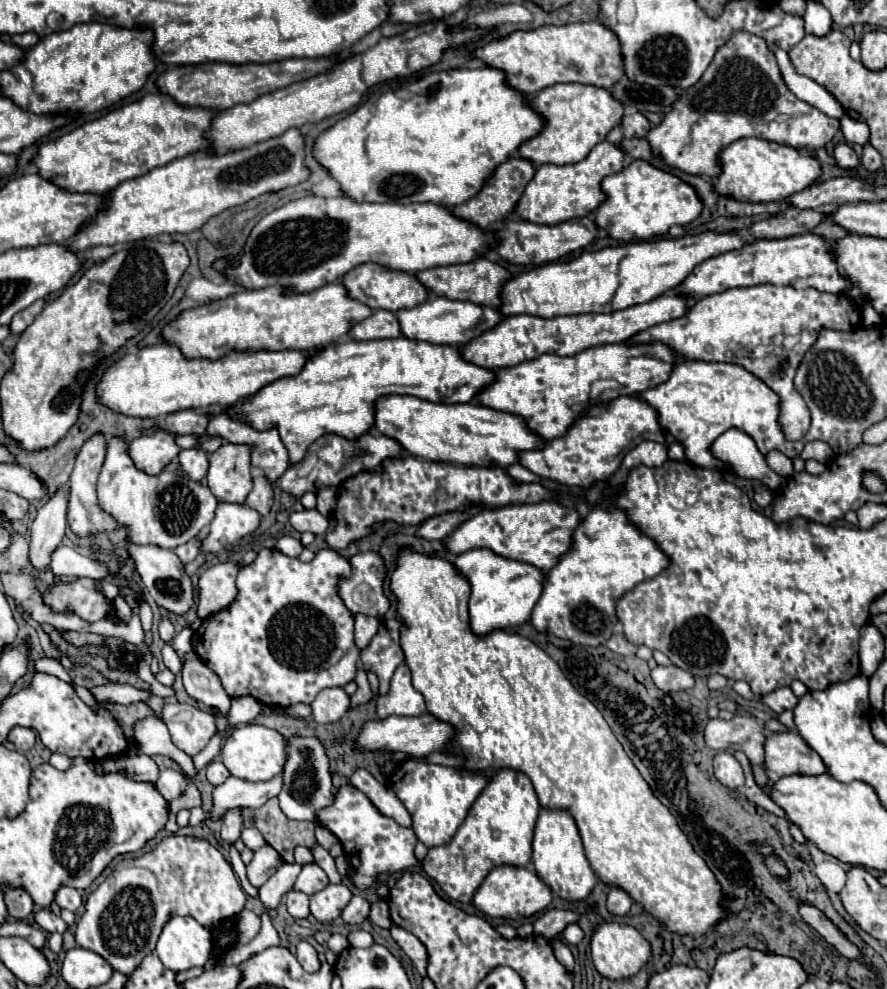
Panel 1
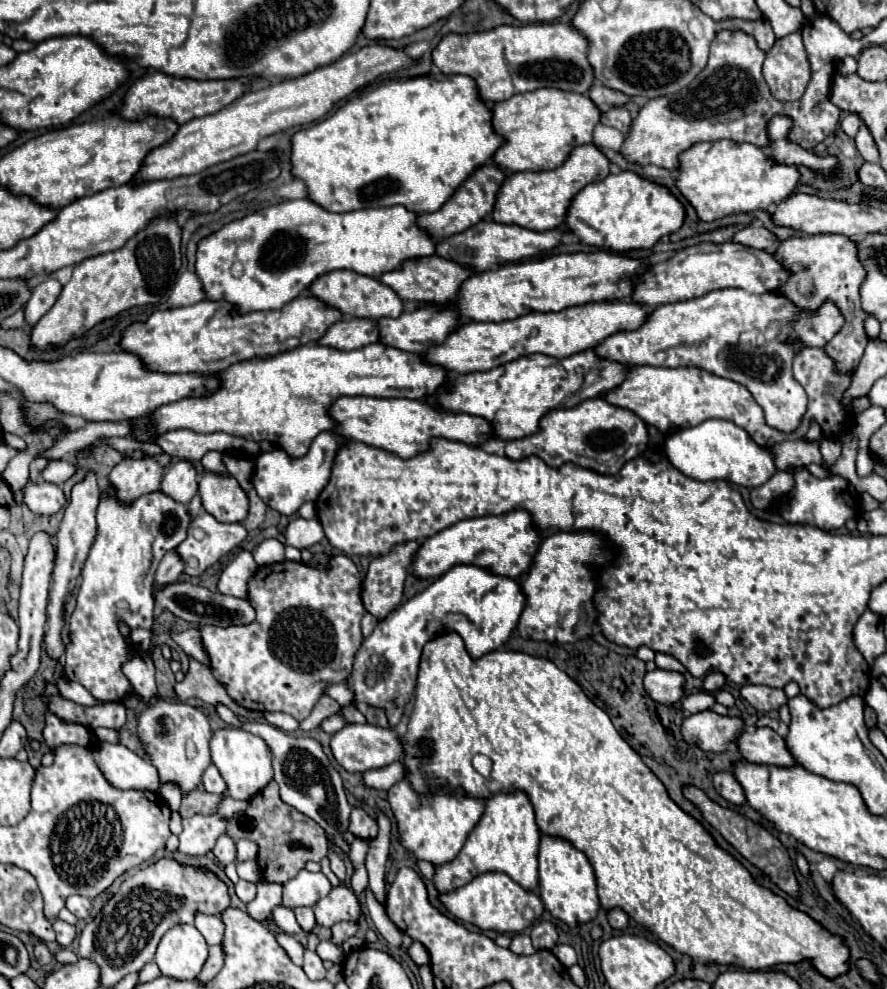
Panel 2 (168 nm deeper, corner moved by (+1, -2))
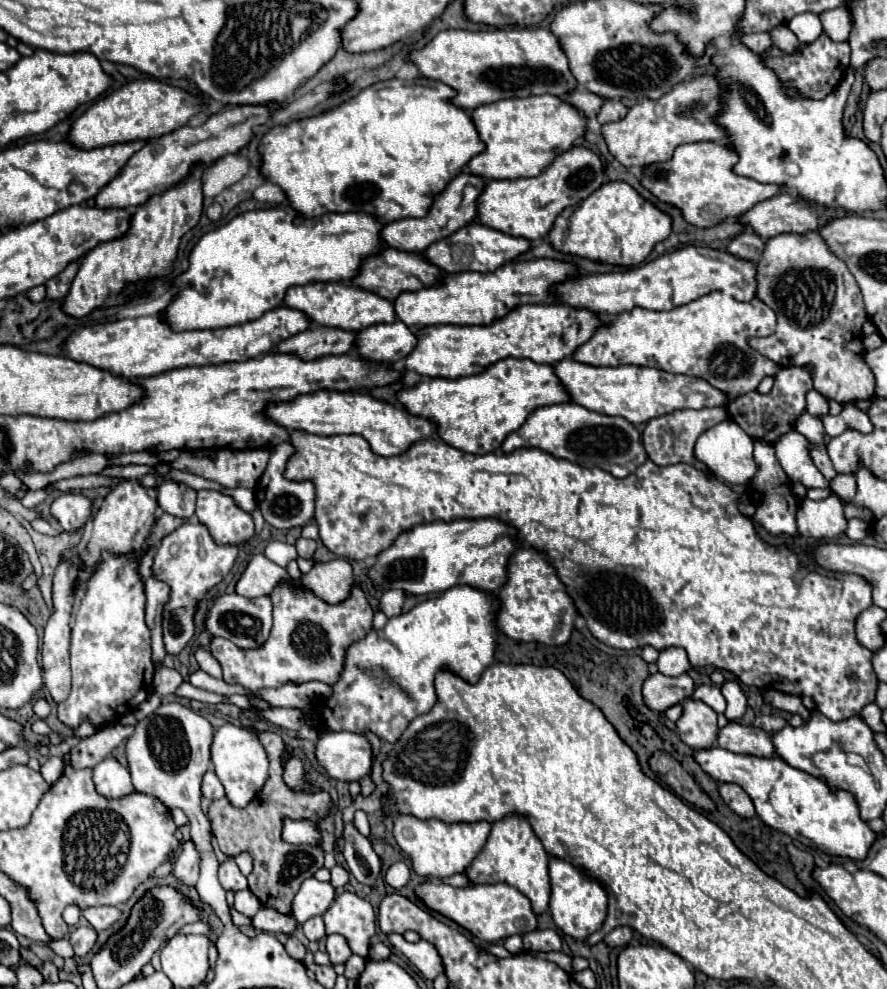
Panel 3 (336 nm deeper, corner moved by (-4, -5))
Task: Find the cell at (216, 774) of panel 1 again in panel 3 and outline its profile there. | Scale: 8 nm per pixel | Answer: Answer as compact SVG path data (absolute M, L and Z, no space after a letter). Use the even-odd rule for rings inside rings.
M209 770L205 776L203 776L203 786L201 786L201 792L205 798L209 800L219 800L225 796L225 788L221 784L221 780L217 778L217 774L213 770Z

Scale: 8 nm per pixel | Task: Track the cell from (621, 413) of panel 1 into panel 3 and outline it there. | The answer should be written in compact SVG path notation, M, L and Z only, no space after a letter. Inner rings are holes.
M575 402L537 408L527 418L527 422L503 442L501 448L505 452L513 452L519 448L539 448L555 458L565 458L585 468L597 466L613 474L615 478L629 476L637 466L647 460L647 452L641 444L641 434L629 420L621 416L605 416L587 410Z

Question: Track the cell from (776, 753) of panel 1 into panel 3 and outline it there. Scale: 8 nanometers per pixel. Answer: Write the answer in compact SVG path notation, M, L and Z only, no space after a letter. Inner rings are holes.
M729 722L725 728L719 730L719 746L737 752L737 754L751 754L759 758L773 758L775 746L771 736L753 726L743 726L737 722Z

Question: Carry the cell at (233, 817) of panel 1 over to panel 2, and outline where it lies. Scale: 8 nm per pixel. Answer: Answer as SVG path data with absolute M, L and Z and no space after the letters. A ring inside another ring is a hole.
M224 833L224 835L220 835L220 839L216 841L212 853L214 853L218 865L226 867L226 865L230 865L230 863L236 861L236 843Z

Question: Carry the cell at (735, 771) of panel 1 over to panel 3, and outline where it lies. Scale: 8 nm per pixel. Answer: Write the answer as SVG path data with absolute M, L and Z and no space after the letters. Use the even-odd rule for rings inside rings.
M729 782L719 784L719 794L721 794L721 798L725 800L725 804L727 804L733 812L737 812L739 816L751 818L751 816L755 814L755 808L753 808L753 802L751 802L749 794L747 794L743 788L739 788L737 784L729 784Z

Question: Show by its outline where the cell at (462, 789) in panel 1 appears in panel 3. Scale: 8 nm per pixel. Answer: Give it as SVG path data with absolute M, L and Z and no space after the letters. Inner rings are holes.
M399 814L395 818L393 836L399 848L411 858L413 870L425 878L445 878L451 874L461 874L469 866L469 862L477 856L489 836L491 824L481 822L459 822L447 824L443 820L419 820L409 814Z

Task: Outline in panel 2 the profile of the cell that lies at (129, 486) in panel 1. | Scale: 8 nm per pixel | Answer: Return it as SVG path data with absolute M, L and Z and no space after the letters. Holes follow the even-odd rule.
M104 489L100 495L98 505L98 535L90 549L90 555L82 569L82 581L80 591L76 595L76 609L70 615L70 645L66 645L66 663L64 663L64 675L70 681L76 681L84 685L92 697L98 703L112 703L122 701L124 697L134 693L132 683L122 673L122 665L132 657L132 647L124 641L120 633L120 623L128 625L130 631L142 627L150 629L154 623L154 599L152 599L152 573L156 571L156 565L164 557L166 551L174 549L184 541L186 529L190 525L190 515L184 505L172 501L170 497L164 497L164 493L156 491L150 495L144 495L136 499L132 505L124 505L110 489Z

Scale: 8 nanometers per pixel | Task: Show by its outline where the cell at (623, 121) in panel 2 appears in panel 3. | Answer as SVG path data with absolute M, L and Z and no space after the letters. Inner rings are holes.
M605 100L601 112L597 114L597 120L601 124L609 124L609 122L617 122L617 120L623 120L627 116L627 108L621 104L621 102L613 102L613 100Z

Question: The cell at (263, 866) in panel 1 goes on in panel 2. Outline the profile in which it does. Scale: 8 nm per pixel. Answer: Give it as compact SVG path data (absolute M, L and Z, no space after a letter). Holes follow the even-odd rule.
M238 881L236 883L236 897L242 903L250 903L256 897L256 885L248 883L248 881Z

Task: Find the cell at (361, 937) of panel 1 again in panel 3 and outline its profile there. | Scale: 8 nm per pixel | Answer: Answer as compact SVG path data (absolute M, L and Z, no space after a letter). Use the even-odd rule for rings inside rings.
M261 906L259 912L253 916L253 926L263 930L263 932L271 932L271 934L293 934L295 932L295 922L291 914L283 914L277 912L269 906Z

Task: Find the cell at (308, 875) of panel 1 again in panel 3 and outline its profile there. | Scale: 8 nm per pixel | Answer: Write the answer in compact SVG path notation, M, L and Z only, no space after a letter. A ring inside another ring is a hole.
M307 878L293 898L293 916L299 924L313 916L321 916L333 902L335 888L329 882Z

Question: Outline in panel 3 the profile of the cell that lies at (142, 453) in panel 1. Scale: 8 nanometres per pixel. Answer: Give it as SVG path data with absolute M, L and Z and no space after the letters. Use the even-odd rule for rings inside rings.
M123 480L117 486L111 488L111 492L103 498L101 506L95 510L93 519L86 522L77 532L81 532L81 543L83 537L88 537L87 546L81 552L81 570L79 570L79 580L81 586L93 572L93 566L97 564L101 550L107 550L111 554L125 554L129 550L141 550L145 546L145 540L151 532L151 526L155 522L155 512L157 512L157 490L155 488L145 488L139 480Z

